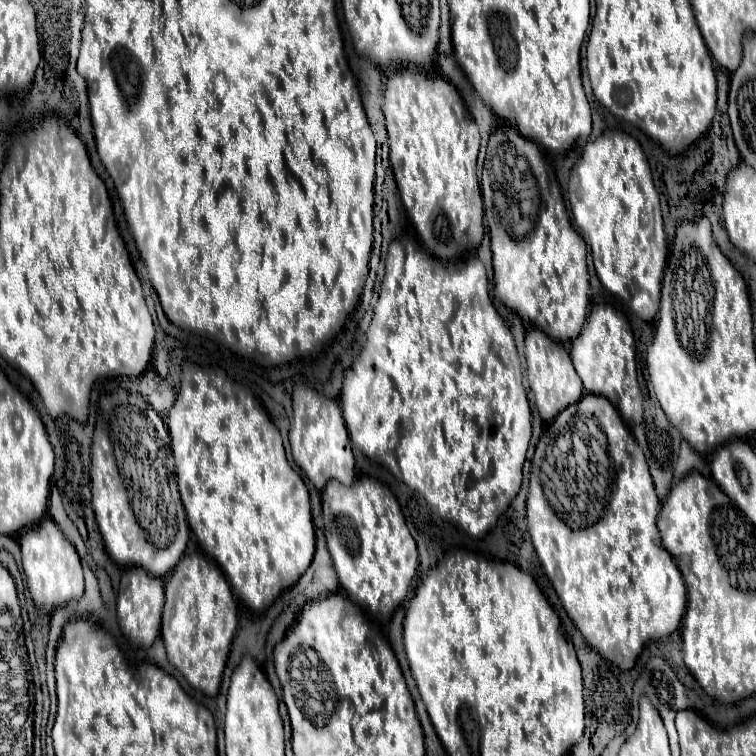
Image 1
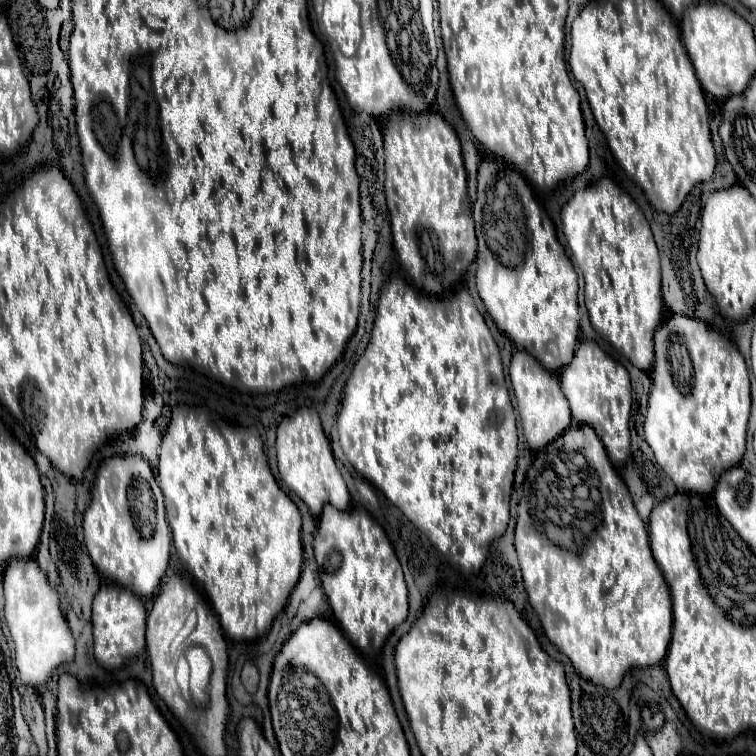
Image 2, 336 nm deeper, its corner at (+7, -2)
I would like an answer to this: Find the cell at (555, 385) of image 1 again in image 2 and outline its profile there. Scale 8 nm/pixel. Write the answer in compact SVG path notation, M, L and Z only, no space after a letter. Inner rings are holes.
M527 351L513 353L509 379L513 385L515 399L517 399L525 439L531 449L535 451L543 449L549 441L557 439L557 435L561 435L573 421L571 411L569 411L569 401L565 399L561 391L559 379L555 373L545 371L545 367L541 367L541 363L537 363L537 359L533 359L533 355L529 355Z

